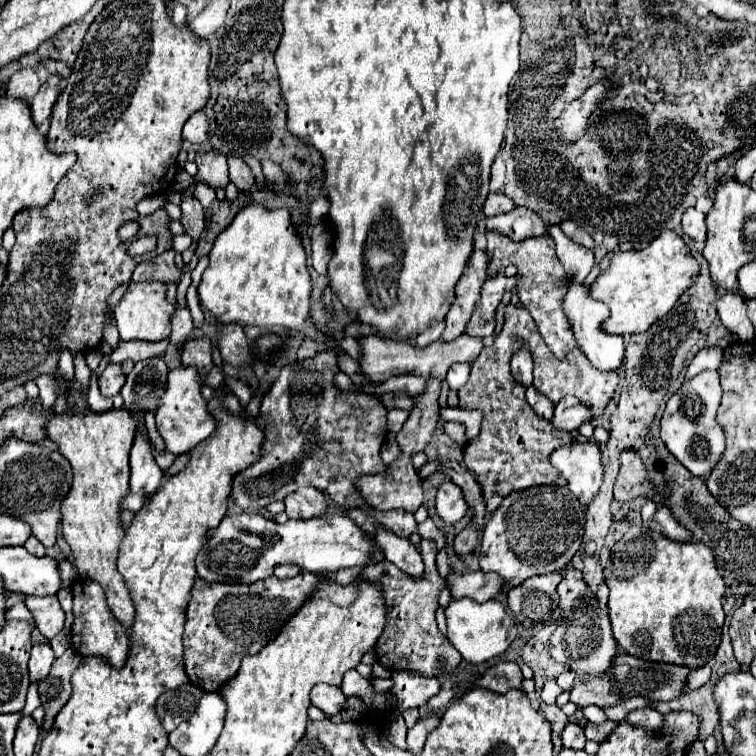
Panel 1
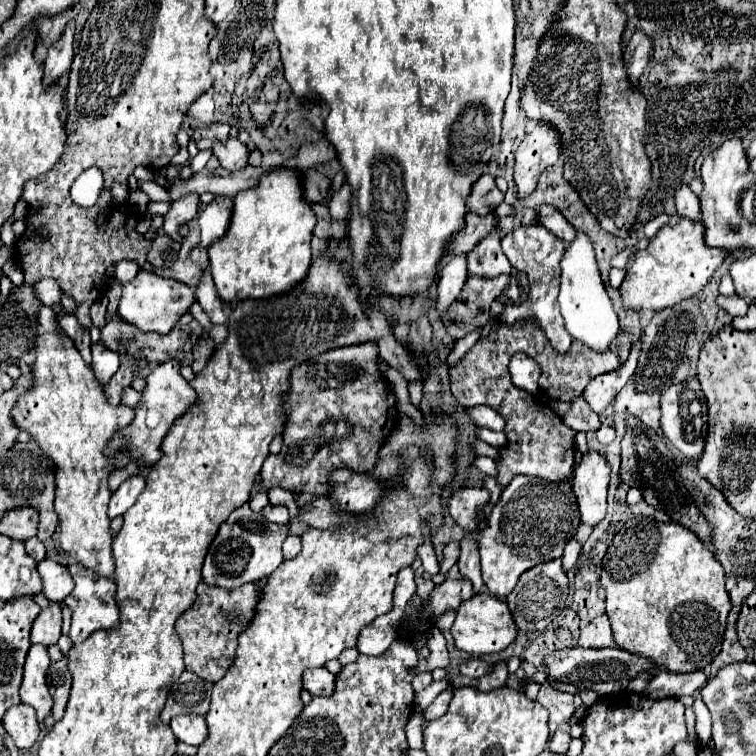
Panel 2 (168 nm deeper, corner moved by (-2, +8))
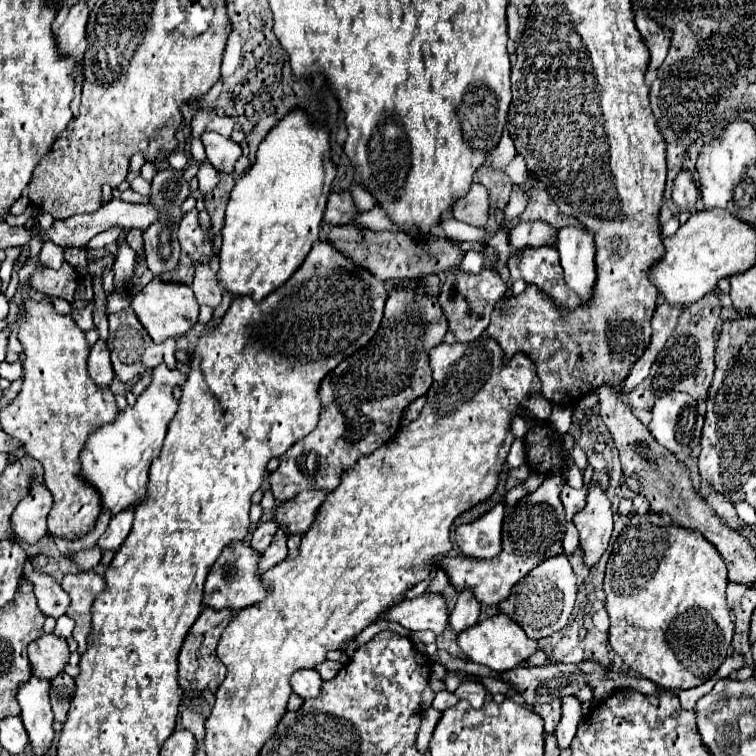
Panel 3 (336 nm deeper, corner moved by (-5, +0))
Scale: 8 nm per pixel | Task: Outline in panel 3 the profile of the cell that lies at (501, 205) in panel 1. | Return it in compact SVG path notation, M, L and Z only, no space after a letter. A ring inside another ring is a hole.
M474 183L470 187L470 193L456 201L452 215L458 221L464 221L468 225L476 225L476 227L484 227L488 223L488 209L490 209L490 195L488 189L480 183Z

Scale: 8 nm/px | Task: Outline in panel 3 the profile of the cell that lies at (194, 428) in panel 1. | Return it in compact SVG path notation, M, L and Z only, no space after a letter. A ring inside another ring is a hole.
M163 363L158 365L152 373L150 387L138 397L136 405L120 411L112 425L96 429L80 455L82 477L100 491L102 505L112 513L118 513L128 505L138 505L146 495L148 469L152 465L152 459L160 455L168 423L178 409L178 401L172 393L176 383L180 383L178 369L172 371Z

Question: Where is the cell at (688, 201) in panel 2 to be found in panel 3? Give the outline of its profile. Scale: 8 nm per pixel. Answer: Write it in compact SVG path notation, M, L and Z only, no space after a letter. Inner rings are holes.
M680 173L674 181L674 189L672 189L672 201L678 207L678 211L688 211L690 215L698 213L696 209L696 201L698 201L698 187L692 181L690 173Z

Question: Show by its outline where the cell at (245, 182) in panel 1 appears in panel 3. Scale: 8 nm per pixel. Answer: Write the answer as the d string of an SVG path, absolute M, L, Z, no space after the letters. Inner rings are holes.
M204 133L202 143L206 147L208 161L224 173L234 173L234 165L242 155L242 149L238 143L234 143L228 137L216 135L216 133Z

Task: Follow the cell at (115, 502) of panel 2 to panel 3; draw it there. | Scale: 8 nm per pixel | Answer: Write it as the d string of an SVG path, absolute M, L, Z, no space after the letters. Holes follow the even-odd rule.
M134 507L130 509L122 509L120 513L116 513L108 525L108 529L104 531L104 535L98 539L98 545L100 549L112 549L112 551L118 551L118 547L124 543L130 527L132 527L132 511Z

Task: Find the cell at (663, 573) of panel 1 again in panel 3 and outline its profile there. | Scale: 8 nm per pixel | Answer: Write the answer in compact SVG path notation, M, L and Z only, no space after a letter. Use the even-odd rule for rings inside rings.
M636 513L618 535L606 565L604 591L606 611L610 615L610 647L630 669L642 673L662 689L676 691L702 685L726 659L734 635L732 611L724 593L726 585L726 565L720 553L700 533L668 525L662 535L658 517Z

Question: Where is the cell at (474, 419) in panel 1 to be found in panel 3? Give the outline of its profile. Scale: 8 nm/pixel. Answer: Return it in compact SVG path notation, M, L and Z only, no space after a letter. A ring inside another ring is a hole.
M514 439L514 443L512 443L512 449L510 449L510 453L508 453L506 463L508 463L510 467L520 467L524 461L526 461L524 441L522 441L522 439Z

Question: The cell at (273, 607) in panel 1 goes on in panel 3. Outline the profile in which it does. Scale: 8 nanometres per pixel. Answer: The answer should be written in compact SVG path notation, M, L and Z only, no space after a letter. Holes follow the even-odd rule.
M202 609L200 617L196 619L196 623L188 631L188 639L184 639L184 645L180 649L178 681L180 681L182 689L208 689L208 691L216 693L218 685L226 677L224 663L216 657L216 645L220 641L222 629L230 623L230 619L232 619L232 613L228 613L228 609L220 609L220 611Z

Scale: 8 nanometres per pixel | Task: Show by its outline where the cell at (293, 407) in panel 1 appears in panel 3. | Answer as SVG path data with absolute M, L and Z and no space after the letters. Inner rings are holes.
M420 289L390 291L378 333L366 347L358 349L352 357L346 357L322 379L318 389L322 403L318 427L294 443L280 457L280 467L272 471L270 485L278 505L290 501L304 489L336 489L348 467L398 433L402 411L432 385L428 353L442 343L446 331L448 321L438 301L430 299Z

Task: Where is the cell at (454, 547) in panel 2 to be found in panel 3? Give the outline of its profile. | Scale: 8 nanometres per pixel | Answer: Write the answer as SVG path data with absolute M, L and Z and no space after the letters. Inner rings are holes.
M438 569L438 573L436 573L438 577L434 577L434 581L430 583L430 591L434 591L434 593L442 593L448 585L450 585L450 581L448 581L448 575L444 573L444 569Z

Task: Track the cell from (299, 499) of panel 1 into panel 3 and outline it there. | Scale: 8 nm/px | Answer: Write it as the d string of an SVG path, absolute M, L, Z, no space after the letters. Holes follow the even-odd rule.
M276 521L260 523L260 525L256 527L256 531L252 533L252 541L250 541L250 543L252 543L252 547L254 547L254 549L258 549L258 551L264 551L264 549L270 545L270 541L274 539L276 529L278 529Z

